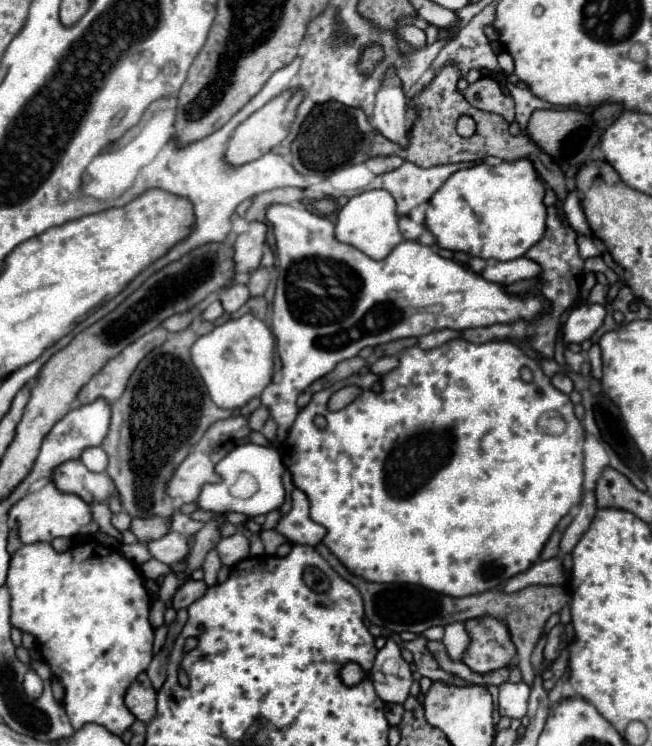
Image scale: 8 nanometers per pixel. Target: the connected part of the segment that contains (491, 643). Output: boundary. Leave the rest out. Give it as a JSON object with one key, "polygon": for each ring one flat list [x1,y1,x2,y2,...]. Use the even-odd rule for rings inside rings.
{"polygon":[[484,616,484,620,468,620,466,630,472,638,462,662,468,664,474,672,488,672,496,668,508,666,516,648,512,640,508,640,508,628,500,624,500,620,492,620]]}

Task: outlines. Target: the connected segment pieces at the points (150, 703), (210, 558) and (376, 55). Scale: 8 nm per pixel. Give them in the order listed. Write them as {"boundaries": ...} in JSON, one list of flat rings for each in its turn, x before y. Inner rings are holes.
{"boundaries":[[[144,672,126,690,124,704,142,722,150,722,156,714,156,692]],[[210,550,206,554,206,560,202,564,202,570,204,570,204,582,208,586,214,586,216,584,216,576,218,576,218,570,220,570,222,562,220,562,220,556,216,550]],[[370,46,364,50,362,54,362,60,360,60,360,70,364,72,372,72,374,64,382,58,382,48,380,46]]]}

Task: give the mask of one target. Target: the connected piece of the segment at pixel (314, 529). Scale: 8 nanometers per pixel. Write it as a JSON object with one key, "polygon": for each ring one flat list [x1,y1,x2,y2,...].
{"polygon":[[294,490,292,510,284,514,276,526,276,532,282,534,290,544,316,546,324,538,326,528,310,520,308,508,310,508,310,502,306,494,302,490]]}

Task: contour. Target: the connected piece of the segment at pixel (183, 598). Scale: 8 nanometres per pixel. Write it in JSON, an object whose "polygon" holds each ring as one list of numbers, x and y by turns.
{"polygon":[[188,578,174,594,172,598,172,608,180,610,180,608,188,608,194,600,198,600,204,592,208,590,208,586,202,580,192,580]]}

